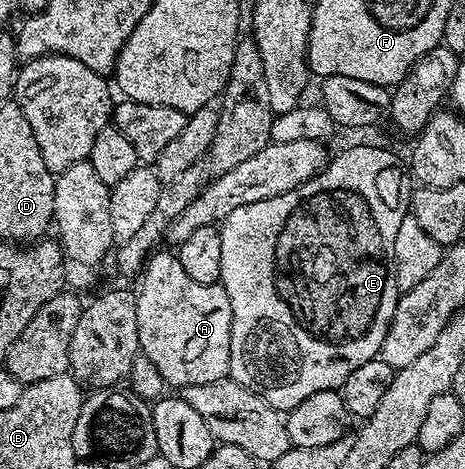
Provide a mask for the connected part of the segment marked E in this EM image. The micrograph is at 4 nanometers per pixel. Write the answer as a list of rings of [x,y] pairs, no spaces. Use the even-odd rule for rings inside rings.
[[[352,146],[349,150],[342,151],[337,158],[335,155],[335,157],[329,161],[324,171],[318,176],[311,178],[306,184],[302,184],[282,196],[274,196],[270,200],[258,200],[254,204],[242,204],[242,208],[234,208],[234,212],[230,212],[230,216],[225,218],[220,226],[220,235],[222,236],[222,276],[220,277],[220,282],[232,301],[232,344],[234,347],[234,366],[237,371],[240,369],[240,374],[238,374],[239,381],[243,382],[244,385],[248,386],[251,390],[255,390],[256,393],[262,395],[275,410],[287,412],[293,410],[298,404],[302,404],[302,400],[306,400],[306,396],[314,396],[314,392],[334,390],[343,387],[346,379],[348,379],[359,366],[366,364],[371,358],[375,358],[381,353],[384,341],[395,320],[396,310],[400,306],[400,298],[402,295],[400,284],[402,285],[402,277],[397,250],[399,248],[400,233],[403,232],[406,223],[409,221],[410,207],[413,205],[413,202],[414,185],[412,186],[412,178],[408,175],[408,170],[404,167],[403,160],[400,159],[394,151],[383,150],[380,146]]]

